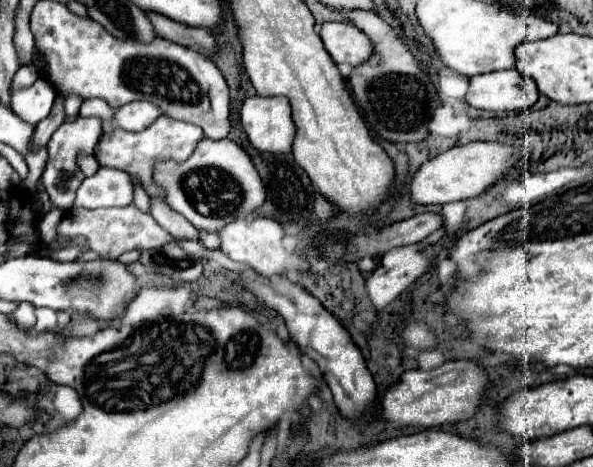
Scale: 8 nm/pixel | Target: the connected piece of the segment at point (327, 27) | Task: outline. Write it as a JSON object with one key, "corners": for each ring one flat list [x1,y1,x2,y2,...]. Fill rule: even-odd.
{"corners":[[323,23,321,39,335,63,361,65,373,55,371,39,351,23]]}

